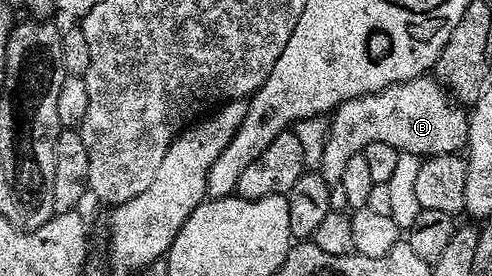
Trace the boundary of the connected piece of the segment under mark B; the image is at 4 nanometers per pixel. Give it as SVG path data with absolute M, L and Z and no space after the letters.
M429 75L416 77L399 85L381 89L378 93L368 93L363 97L345 101L334 109L329 121L329 135L326 147L323 149L319 172L329 186L337 187L340 186L343 171L346 170L347 163L352 157L357 153L364 153L366 147L376 141L391 141L398 153L408 155L410 158L424 159L448 153L460 154L466 148L468 139L469 113L460 104L455 103L454 98L440 81Z

